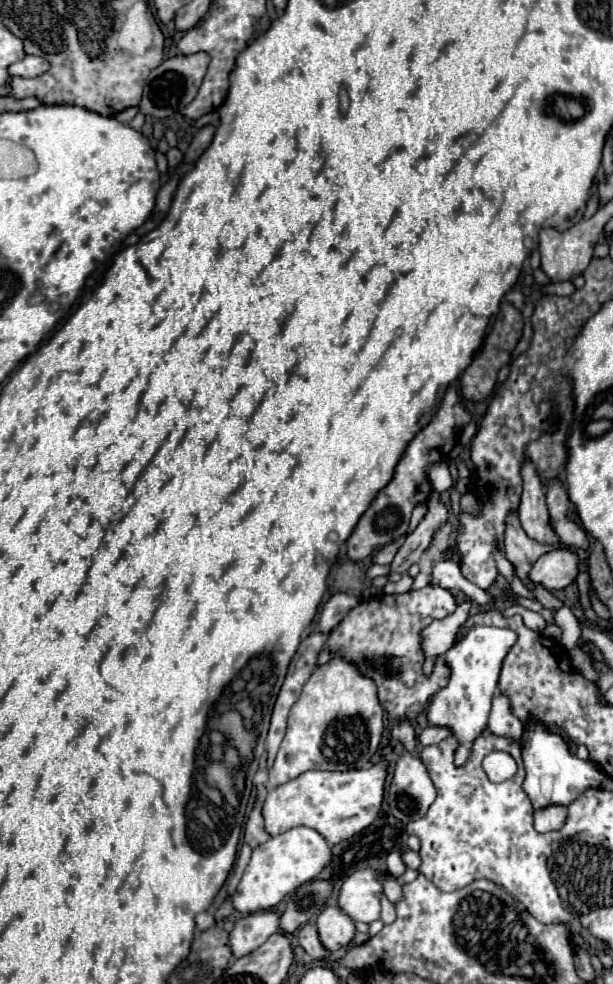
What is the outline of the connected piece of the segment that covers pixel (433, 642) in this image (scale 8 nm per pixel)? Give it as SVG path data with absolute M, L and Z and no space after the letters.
M463 602L457 606L457 610L451 616L445 616L441 620L433 620L429 626L425 626L421 630L421 648L425 654L425 664L423 664L423 672L429 678L437 658L441 658L455 642L455 636L459 632L459 628L463 626L463 620L467 620L469 616L469 602Z

